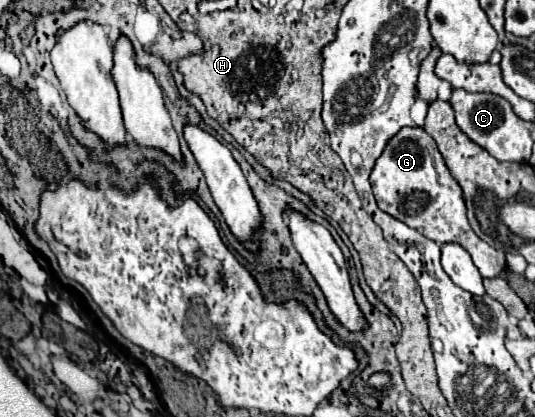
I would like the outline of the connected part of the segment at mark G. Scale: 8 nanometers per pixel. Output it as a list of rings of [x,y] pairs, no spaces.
[[[402,128],[402,132],[390,140],[370,174],[370,184],[382,212],[408,224],[410,228],[422,230],[426,238],[438,244],[460,244],[468,250],[484,278],[496,278],[506,268],[504,254],[480,240],[470,228],[462,188],[452,178],[434,138],[424,128]]]

